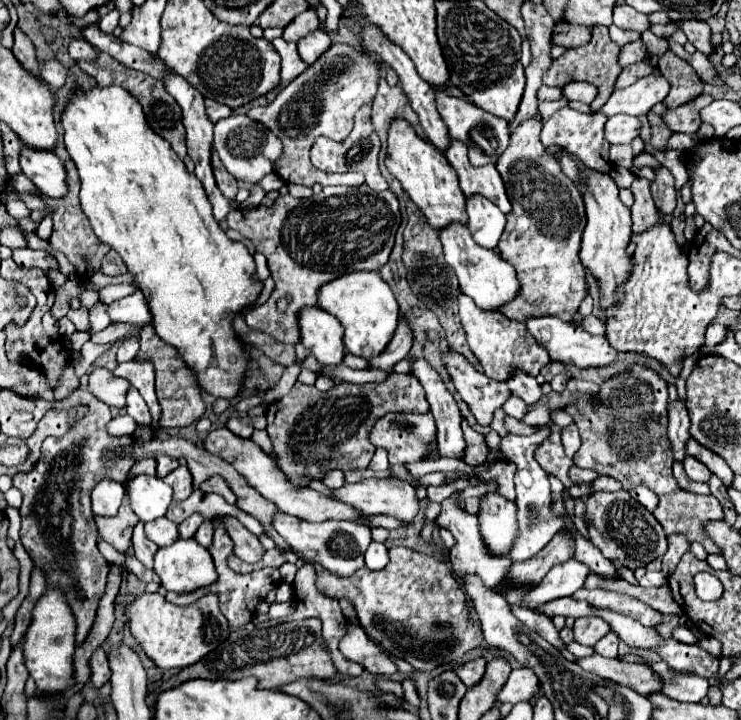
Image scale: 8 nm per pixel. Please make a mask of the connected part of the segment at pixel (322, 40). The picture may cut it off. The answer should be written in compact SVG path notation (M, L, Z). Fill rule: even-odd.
M315 31L297 41L297 51L299 51L301 61L311 65L325 49L329 49L329 45L331 45L331 37L323 31Z

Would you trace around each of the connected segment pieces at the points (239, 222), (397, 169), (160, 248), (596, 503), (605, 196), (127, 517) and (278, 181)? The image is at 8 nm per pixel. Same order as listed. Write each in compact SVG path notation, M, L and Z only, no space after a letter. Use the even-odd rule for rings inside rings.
M359 185L323 187L319 195L307 199L285 195L271 207L259 205L253 209L235 209L225 217L225 221L231 229L251 239L255 249L267 257L267 267L275 281L271 297L261 305L261 311L255 311L251 329L295 345L299 343L295 313L303 305L317 305L315 293L319 291L319 285L351 271L379 271L393 249L401 215L393 191L373 191L367 189L367 185ZM285 295L291 297L291 301L281 313L277 301Z
M393 119L389 125L385 167L395 179L399 179L411 201L421 209L421 213L427 217L427 223L431 223L435 229L441 229L451 221L467 223L467 213L463 205L465 195L459 189L455 169L451 169L443 153L433 143L421 139L415 133L413 125L405 119Z
M73 87L61 113L61 125L67 153L77 165L81 179L81 209L99 241L113 247L129 267L129 273L135 275L133 285L147 293L155 333L165 343L179 349L179 355L183 355L185 363L195 371L199 387L215 397L233 399L245 375L247 353L233 333L231 319L243 307L251 305L261 291L261 283L251 281L255 263L247 247L231 241L225 231L219 229L203 185L193 173L185 171L183 161L171 145L147 125L143 107L127 89Z
M595 491L585 501L585 505L587 505L585 523L589 539L609 561L619 561L623 567L635 571L639 567L647 567L647 563L651 563L653 559L665 555L667 537L663 533L661 523L627 491L617 491L617 493Z
M575 159L579 169L579 185L583 187L583 203L587 213L587 225L583 231L581 241L581 263L597 277L601 285L601 309L605 311L609 305L615 303L615 287L627 279L631 271L631 257L625 255L631 237L631 211L619 199L619 187L609 173L595 171L583 165L581 159Z
M125 497L117 517L95 517L99 537L111 543L119 553L127 553L131 547L131 531L137 525L135 513L129 509L129 501Z
M271 173L271 175L267 175L261 183L259 183L259 187L263 189L263 191L277 191L277 189L281 189L285 183L283 183L283 179L279 177L279 175L275 175L275 173Z

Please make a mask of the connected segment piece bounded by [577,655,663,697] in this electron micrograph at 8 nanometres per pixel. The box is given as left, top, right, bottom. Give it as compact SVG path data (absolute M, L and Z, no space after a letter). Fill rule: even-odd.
M601 655L579 659L577 663L583 669L589 669L591 673L599 673L601 677L607 677L611 681L617 681L621 685L631 687L631 689L643 693L645 697L659 693L663 689L663 679L649 665L625 663L625 661L607 659L607 657L601 657Z

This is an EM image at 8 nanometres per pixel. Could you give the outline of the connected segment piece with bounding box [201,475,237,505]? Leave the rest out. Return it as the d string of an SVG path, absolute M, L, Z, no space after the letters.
M211 475L205 483L201 483L201 491L205 491L205 493L219 493L229 505L237 505L235 493L227 485L227 481L223 477L219 477L219 475Z

